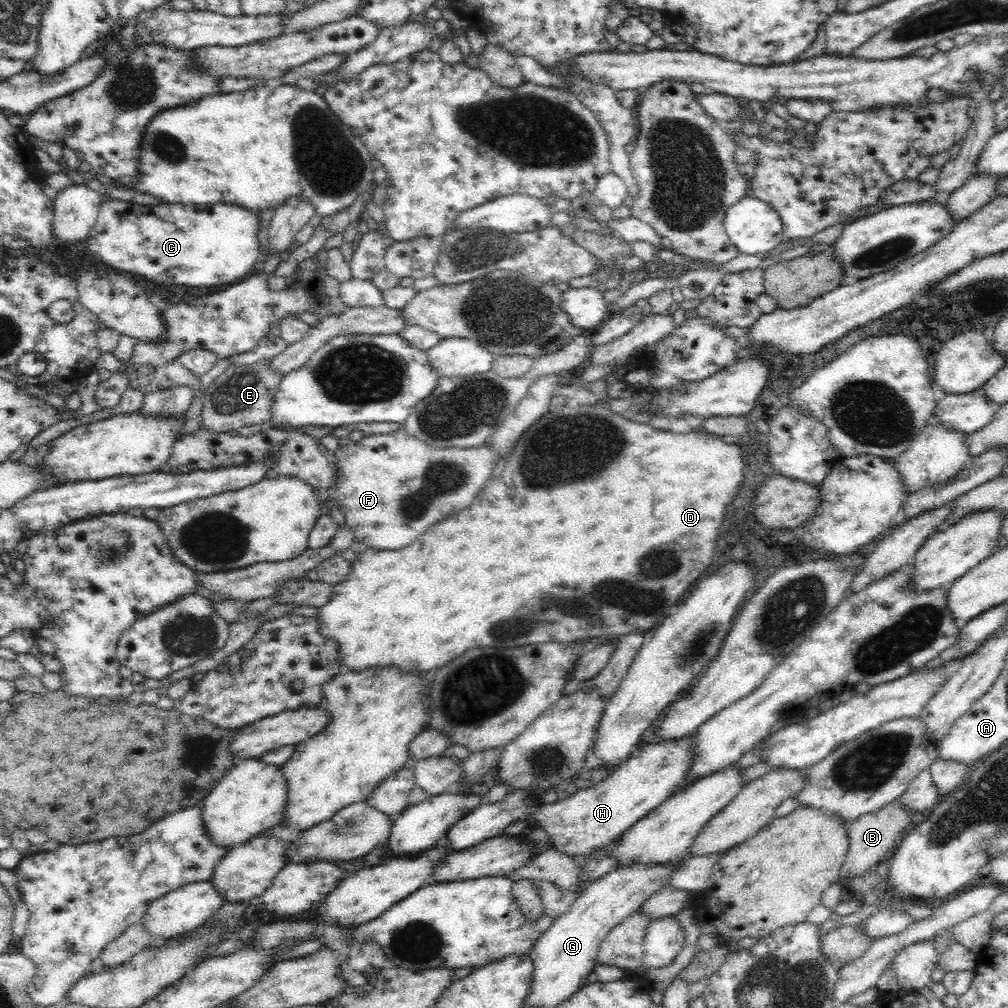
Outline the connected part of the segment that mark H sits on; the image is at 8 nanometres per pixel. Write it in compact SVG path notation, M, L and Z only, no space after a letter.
M693 732L680 738L660 739L635 750L620 763L606 780L594 788L580 790L575 794L538 808L531 822L544 827L551 848L570 855L588 854L616 837L622 836L633 824L666 802L684 784L692 760L696 756Z

